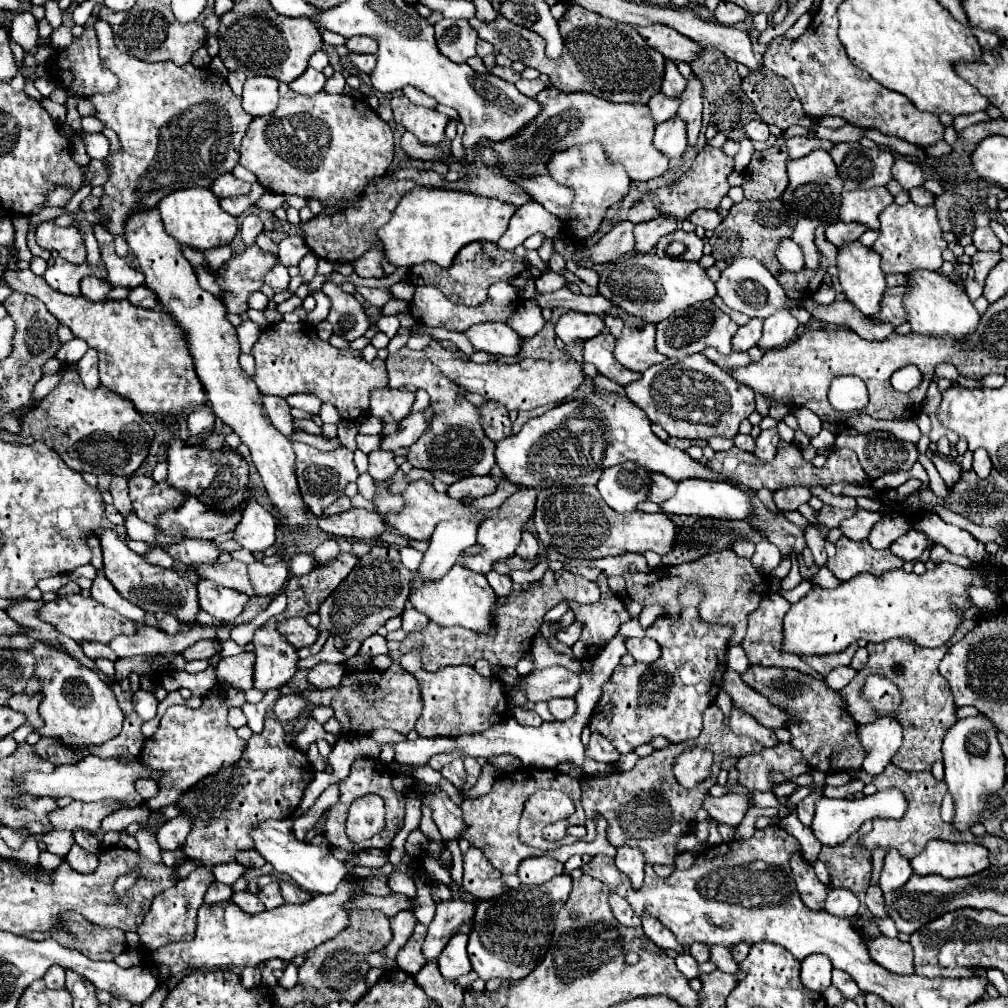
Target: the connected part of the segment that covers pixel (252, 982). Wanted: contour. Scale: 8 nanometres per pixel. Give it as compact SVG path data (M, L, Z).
M243 968L241 970L241 986L243 988L249 988L249 990L253 990L253 988L257 988L259 986L259 968Z

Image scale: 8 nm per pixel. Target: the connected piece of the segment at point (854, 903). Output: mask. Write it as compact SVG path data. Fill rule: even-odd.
M845 888L829 890L827 900L825 900L825 912L839 918L853 918L857 914L857 908L859 908L859 900L853 892Z

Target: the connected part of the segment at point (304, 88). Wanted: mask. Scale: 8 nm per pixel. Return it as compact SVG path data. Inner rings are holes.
M307 68L297 80L293 80L289 86L299 92L299 94L315 94L315 92L321 92L323 86L325 86L327 78L323 72L317 72L313 68Z

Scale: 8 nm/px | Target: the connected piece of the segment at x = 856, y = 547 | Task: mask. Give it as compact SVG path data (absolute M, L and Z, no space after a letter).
M843 536L835 546L837 554L835 558L829 558L825 566L843 582L851 580L861 572L883 574L887 570L903 566L903 560L899 556L893 556L893 552L889 550L873 550L867 540L853 542Z

